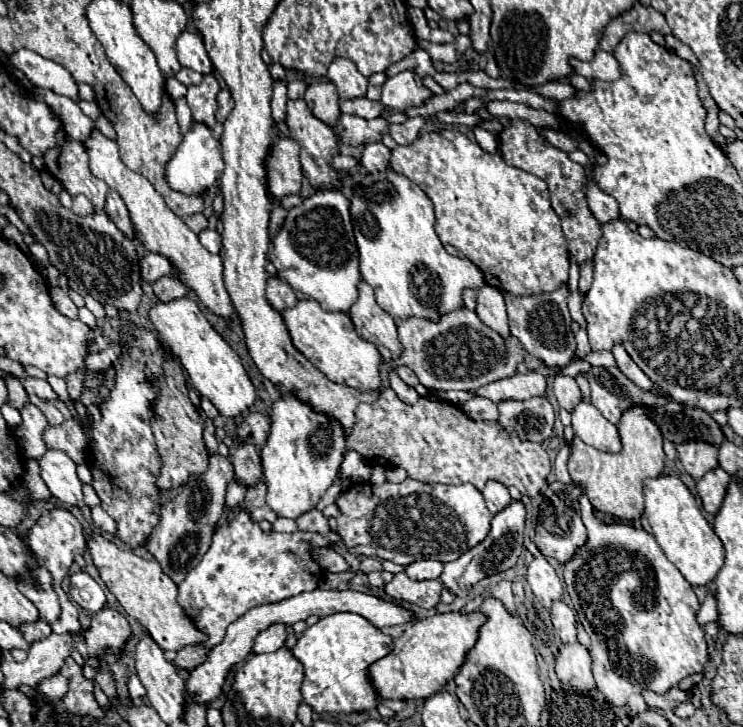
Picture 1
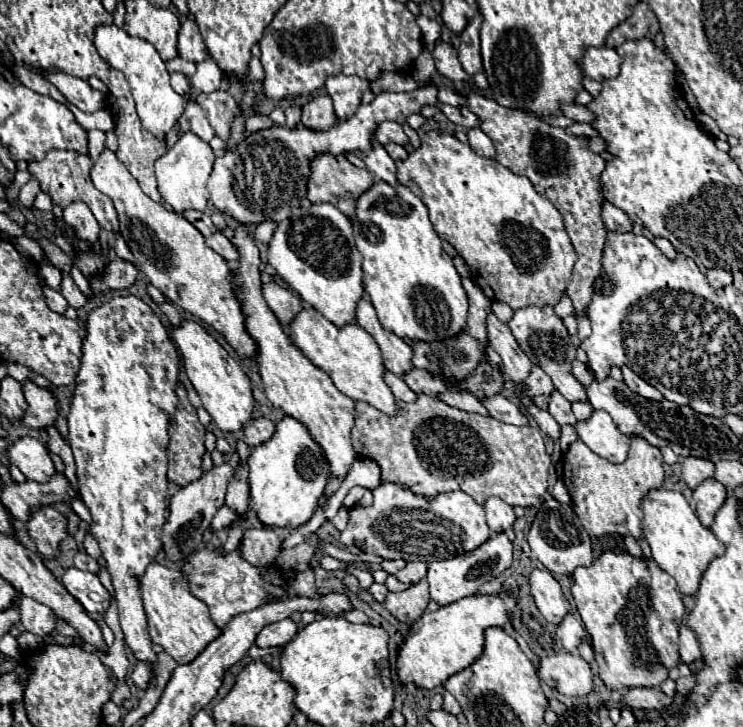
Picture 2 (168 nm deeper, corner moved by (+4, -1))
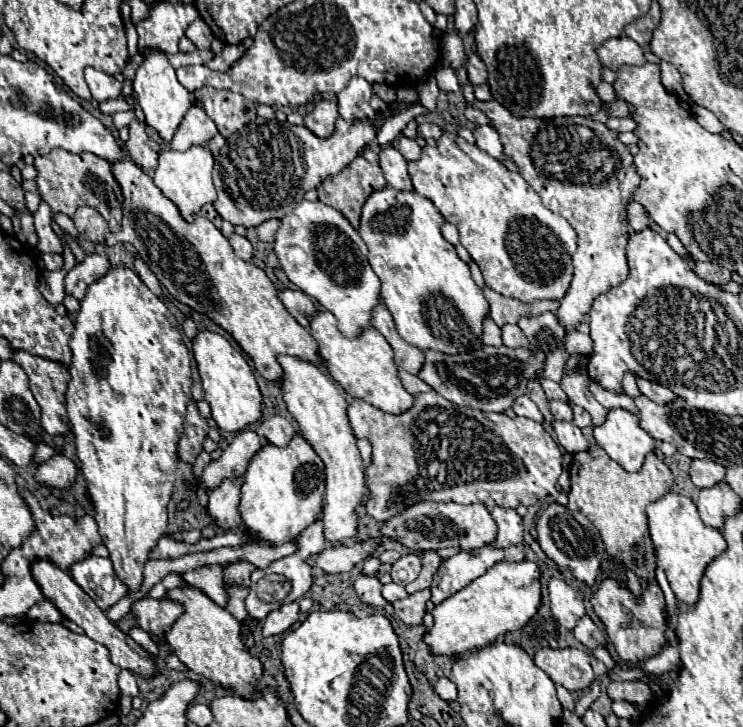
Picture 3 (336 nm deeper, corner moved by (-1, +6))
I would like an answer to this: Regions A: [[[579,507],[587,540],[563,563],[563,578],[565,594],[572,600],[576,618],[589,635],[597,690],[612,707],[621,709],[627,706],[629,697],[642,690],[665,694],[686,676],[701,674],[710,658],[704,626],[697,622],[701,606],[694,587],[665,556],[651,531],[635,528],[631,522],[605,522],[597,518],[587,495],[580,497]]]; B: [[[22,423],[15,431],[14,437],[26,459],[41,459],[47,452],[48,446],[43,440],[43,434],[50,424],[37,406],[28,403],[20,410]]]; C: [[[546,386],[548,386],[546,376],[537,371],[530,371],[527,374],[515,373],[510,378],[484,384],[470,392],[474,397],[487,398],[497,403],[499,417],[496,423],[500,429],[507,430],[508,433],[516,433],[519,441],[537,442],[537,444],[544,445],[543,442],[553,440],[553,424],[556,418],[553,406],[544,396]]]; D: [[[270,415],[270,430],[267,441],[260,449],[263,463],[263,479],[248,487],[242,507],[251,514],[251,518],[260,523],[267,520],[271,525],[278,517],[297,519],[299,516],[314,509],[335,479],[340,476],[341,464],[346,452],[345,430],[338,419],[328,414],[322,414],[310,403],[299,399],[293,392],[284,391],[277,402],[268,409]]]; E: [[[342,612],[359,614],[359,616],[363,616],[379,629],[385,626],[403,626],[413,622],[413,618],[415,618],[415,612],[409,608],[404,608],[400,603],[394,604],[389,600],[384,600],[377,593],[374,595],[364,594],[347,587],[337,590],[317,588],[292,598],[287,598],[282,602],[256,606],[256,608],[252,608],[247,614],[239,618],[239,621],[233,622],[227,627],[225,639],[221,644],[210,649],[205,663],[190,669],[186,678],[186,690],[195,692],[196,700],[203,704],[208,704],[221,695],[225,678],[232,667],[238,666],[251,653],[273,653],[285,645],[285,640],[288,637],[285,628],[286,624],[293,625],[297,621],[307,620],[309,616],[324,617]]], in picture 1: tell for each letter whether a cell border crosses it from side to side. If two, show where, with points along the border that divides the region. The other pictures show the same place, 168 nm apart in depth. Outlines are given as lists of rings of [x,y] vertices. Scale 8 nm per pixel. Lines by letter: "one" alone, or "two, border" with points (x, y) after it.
A: one
B: one
C: two, border (543, 395), (529, 397), (525, 400), (512, 400), (509, 398), (497, 403)
D: two, border (263, 478), (267, 488), (266, 503), (277, 517)
E: two, border (284, 625), (277, 622), (265, 627), (254, 638), (252, 652)

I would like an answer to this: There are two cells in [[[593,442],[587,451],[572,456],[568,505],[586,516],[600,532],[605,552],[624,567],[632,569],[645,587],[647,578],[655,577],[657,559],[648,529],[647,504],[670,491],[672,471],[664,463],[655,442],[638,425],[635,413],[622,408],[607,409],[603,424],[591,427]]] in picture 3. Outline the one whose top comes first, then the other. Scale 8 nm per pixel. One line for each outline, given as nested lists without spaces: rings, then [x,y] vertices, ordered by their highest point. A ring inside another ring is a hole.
[[[622,408],[607,409],[603,424],[591,429],[593,441],[627,472],[636,472],[646,455],[657,450],[657,442],[640,428],[635,413]]]
[[[593,441],[589,450],[573,454],[568,472],[570,491],[567,507],[580,512],[594,524],[600,532],[607,555],[622,562],[625,568],[632,569],[641,586],[645,587],[647,578],[655,577],[657,567],[654,545],[648,529],[646,506],[670,491],[674,480],[663,456],[658,450],[649,452],[642,467],[636,472],[627,472]]]

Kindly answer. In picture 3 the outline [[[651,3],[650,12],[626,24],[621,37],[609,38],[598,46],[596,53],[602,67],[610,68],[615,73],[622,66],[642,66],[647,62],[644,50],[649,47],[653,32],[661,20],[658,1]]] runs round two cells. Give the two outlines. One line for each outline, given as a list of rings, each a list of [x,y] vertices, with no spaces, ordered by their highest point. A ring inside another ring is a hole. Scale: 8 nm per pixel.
[[[658,1],[651,3],[652,8],[649,8],[650,12],[626,24],[622,33],[622,35],[627,36],[627,38],[634,40],[634,42],[644,50],[649,47],[653,32],[657,26],[660,25],[661,20],[661,8],[658,5]]]
[[[624,35],[605,40],[602,45],[598,46],[596,53],[602,67],[610,68],[614,73],[622,66],[642,66],[647,62],[644,58],[644,49]]]

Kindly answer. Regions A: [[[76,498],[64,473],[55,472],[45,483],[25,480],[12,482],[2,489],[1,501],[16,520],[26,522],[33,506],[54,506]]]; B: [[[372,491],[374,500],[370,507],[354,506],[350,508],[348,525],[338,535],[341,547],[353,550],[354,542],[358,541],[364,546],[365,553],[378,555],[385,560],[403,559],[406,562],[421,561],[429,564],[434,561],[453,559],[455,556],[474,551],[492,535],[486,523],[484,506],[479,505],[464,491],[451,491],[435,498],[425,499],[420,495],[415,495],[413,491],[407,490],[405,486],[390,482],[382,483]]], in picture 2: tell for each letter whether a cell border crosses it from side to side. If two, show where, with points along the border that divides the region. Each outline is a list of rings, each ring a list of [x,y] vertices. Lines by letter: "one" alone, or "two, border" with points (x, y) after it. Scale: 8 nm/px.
A: one
B: one

